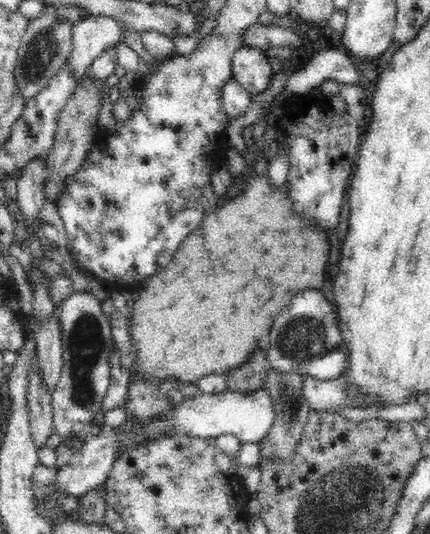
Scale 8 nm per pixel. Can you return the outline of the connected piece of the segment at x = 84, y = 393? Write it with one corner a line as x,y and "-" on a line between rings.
74,292
69,298
57,302
54,316
58,319
62,339
63,365
60,379
51,393
55,433
65,439
75,436
73,425
91,425
95,414
100,412
102,401
111,383
111,353
116,343
111,332
110,316
105,316
95,295

